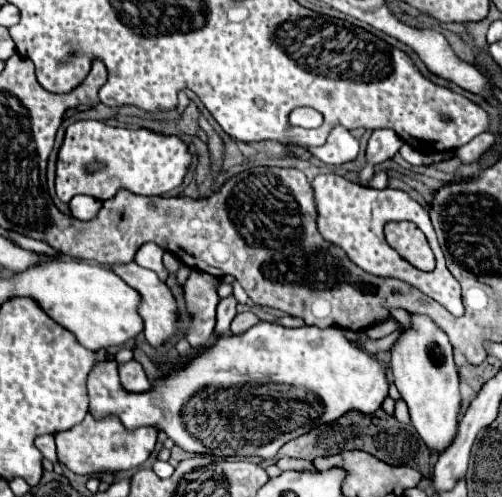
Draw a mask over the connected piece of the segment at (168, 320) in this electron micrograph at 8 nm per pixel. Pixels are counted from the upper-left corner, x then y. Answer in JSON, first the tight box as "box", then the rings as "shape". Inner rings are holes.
{"box":[113,263,179,347],"shape":[[[127,263],[127,265],[113,265],[113,271],[123,277],[133,289],[137,289],[143,297],[143,303],[139,305],[139,315],[145,321],[145,329],[143,335],[149,341],[151,347],[161,347],[167,339],[171,339],[177,333],[177,321],[179,321],[179,313],[177,313],[177,299],[173,295],[173,291],[149,269],[139,267],[137,263]]]}

